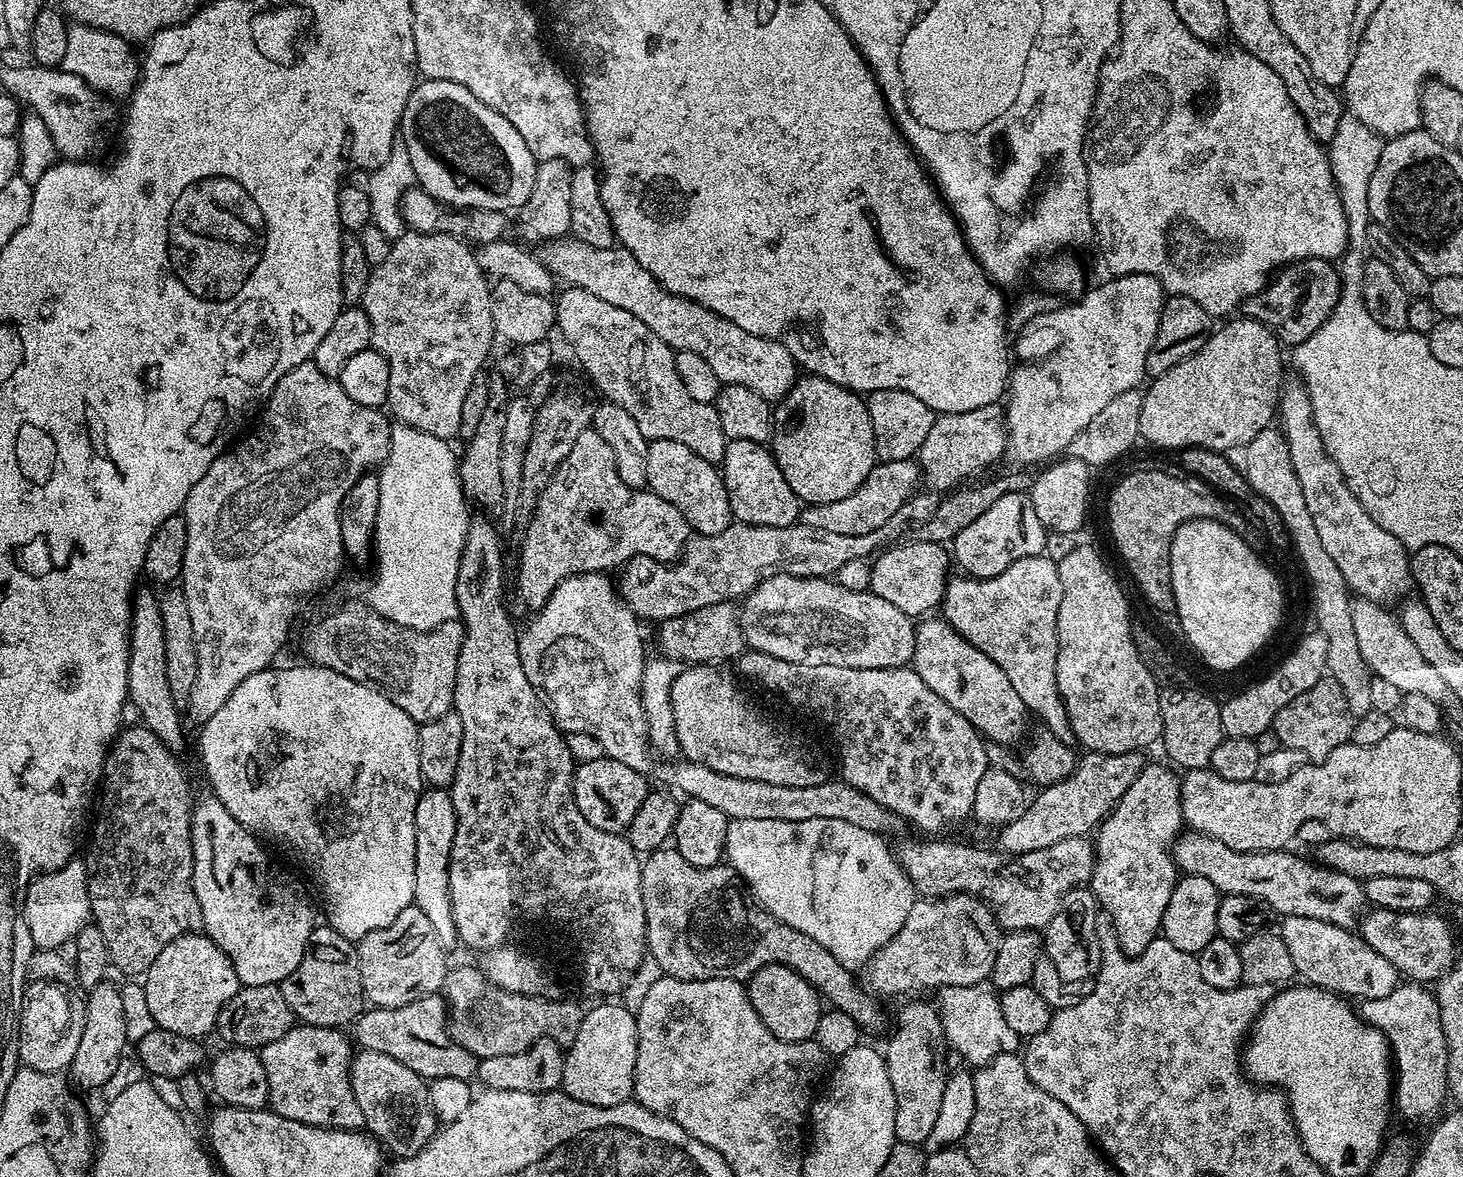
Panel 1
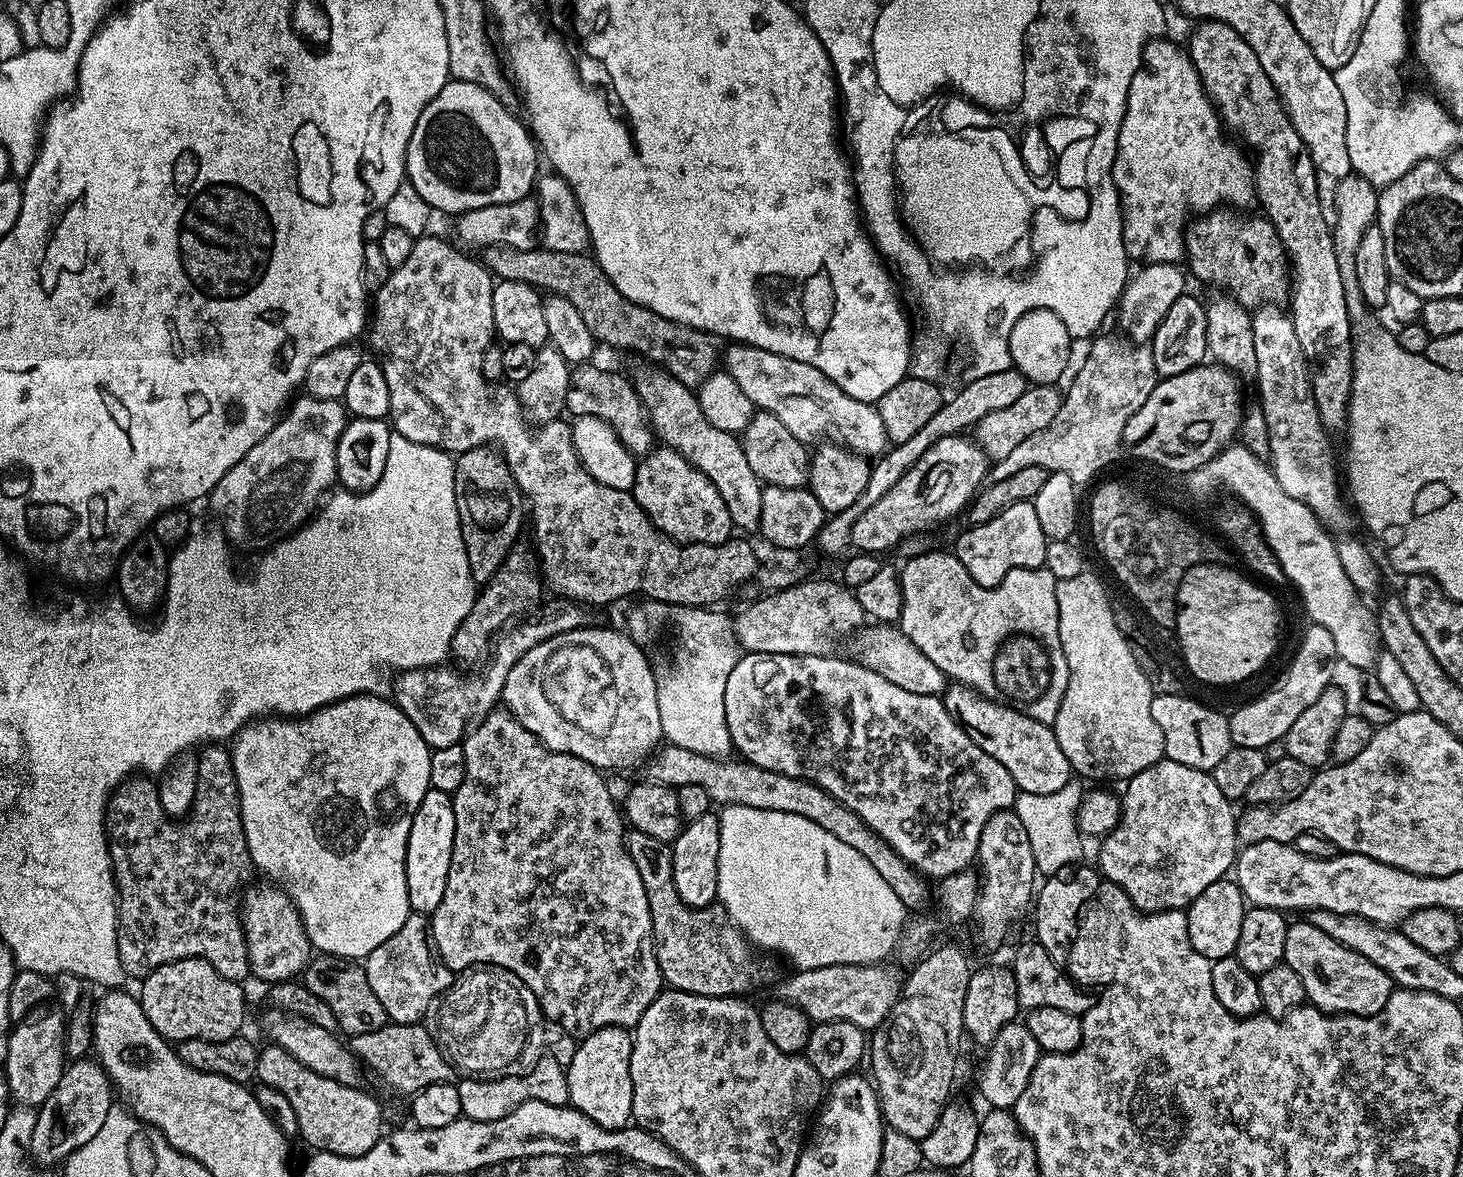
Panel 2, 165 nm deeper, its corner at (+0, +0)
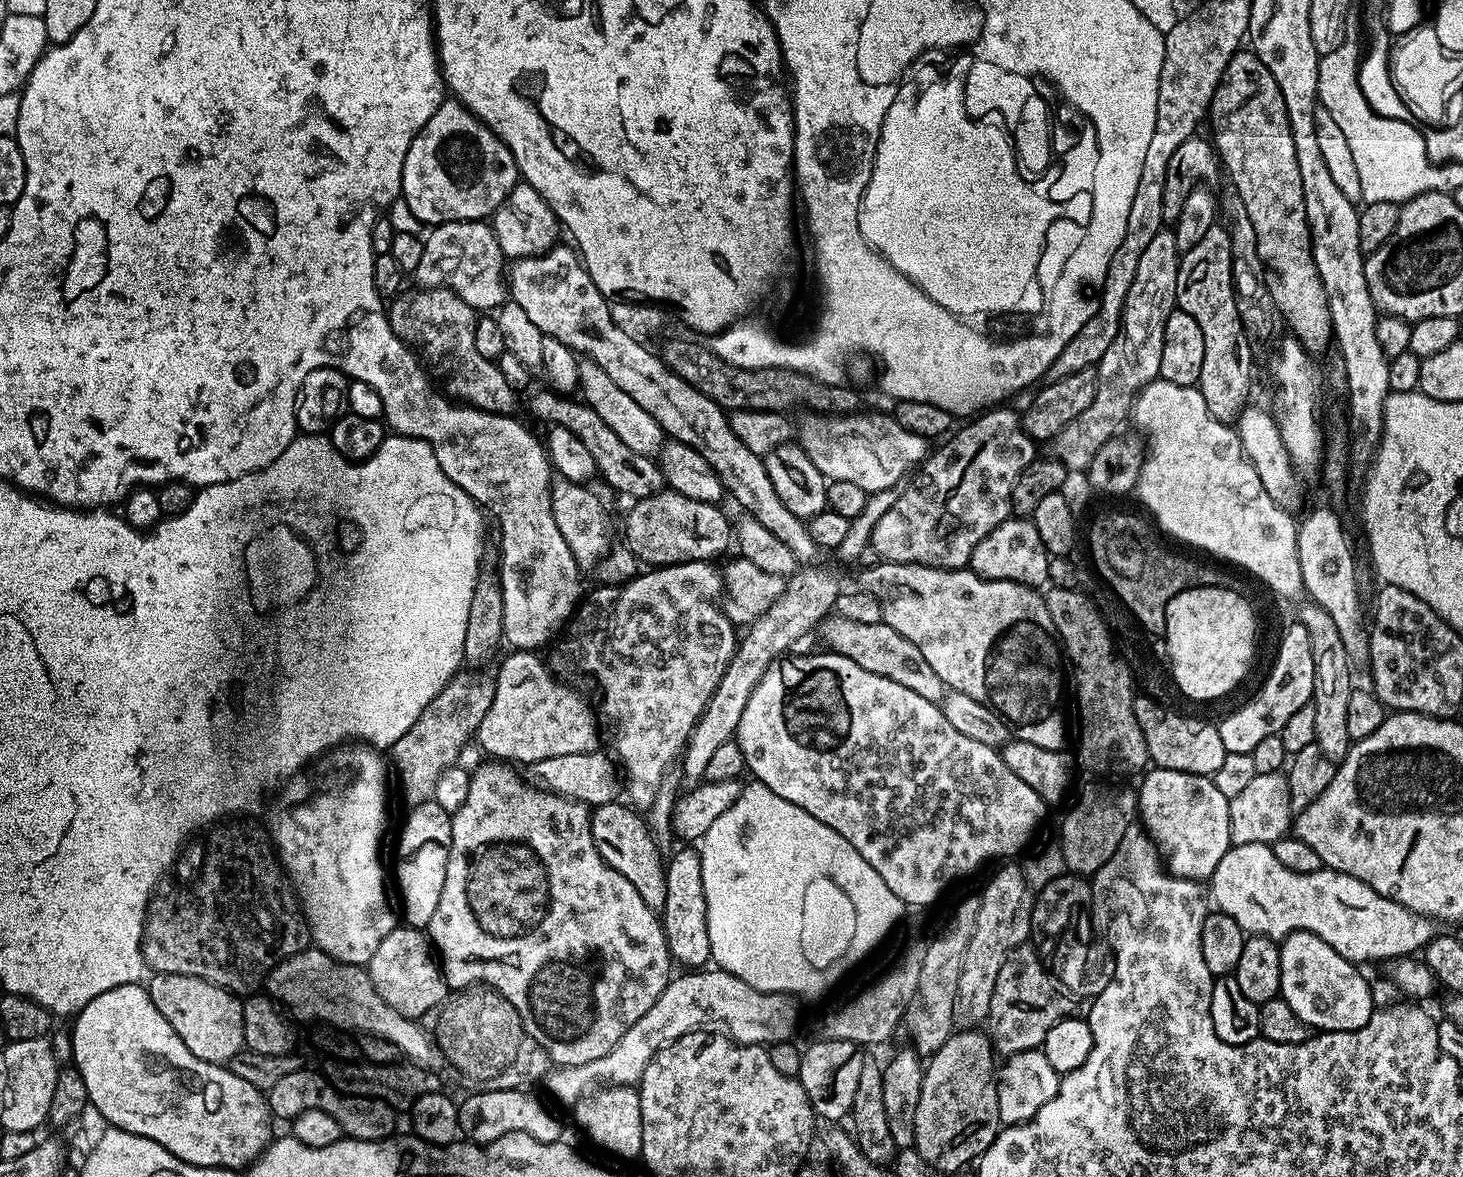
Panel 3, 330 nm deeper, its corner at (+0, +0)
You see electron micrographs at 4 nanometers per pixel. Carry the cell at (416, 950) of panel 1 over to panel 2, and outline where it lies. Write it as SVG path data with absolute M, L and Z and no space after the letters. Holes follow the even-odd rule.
M409 914L406 922L402 922L402 930L398 930L398 934L390 934L390 938L386 938L386 942L378 946L378 950L374 950L366 957L362 967L370 982L370 990L374 990L378 1002L382 1002L382 1010L386 1010L389 1021L394 1024L421 1023L432 999L445 992L454 979L453 972L444 965L438 954L436 944L432 940L429 917L424 914Z

